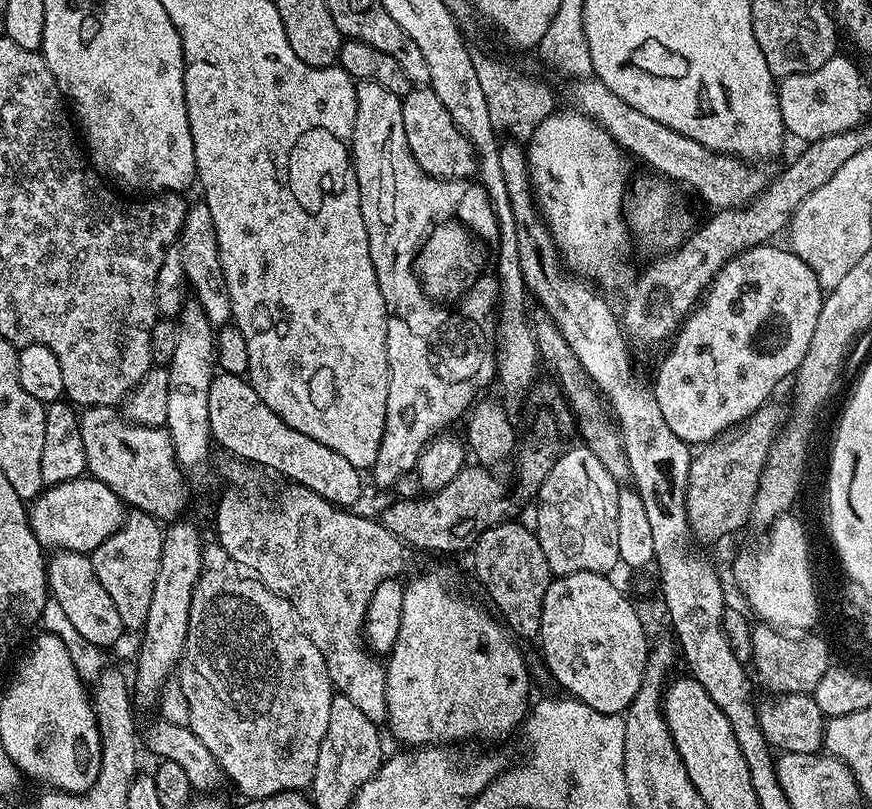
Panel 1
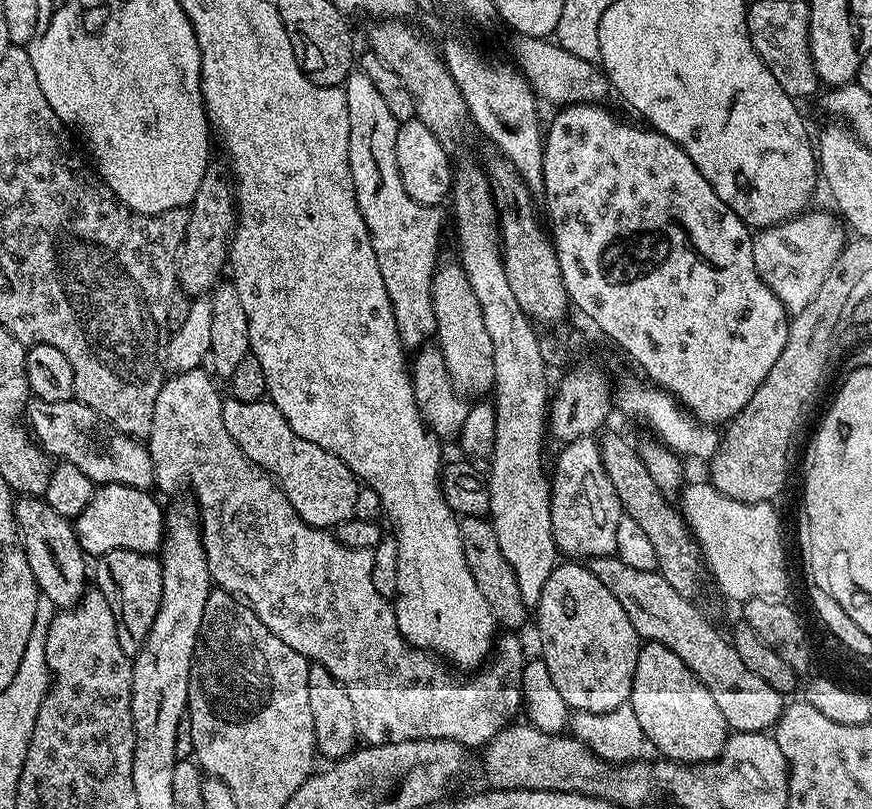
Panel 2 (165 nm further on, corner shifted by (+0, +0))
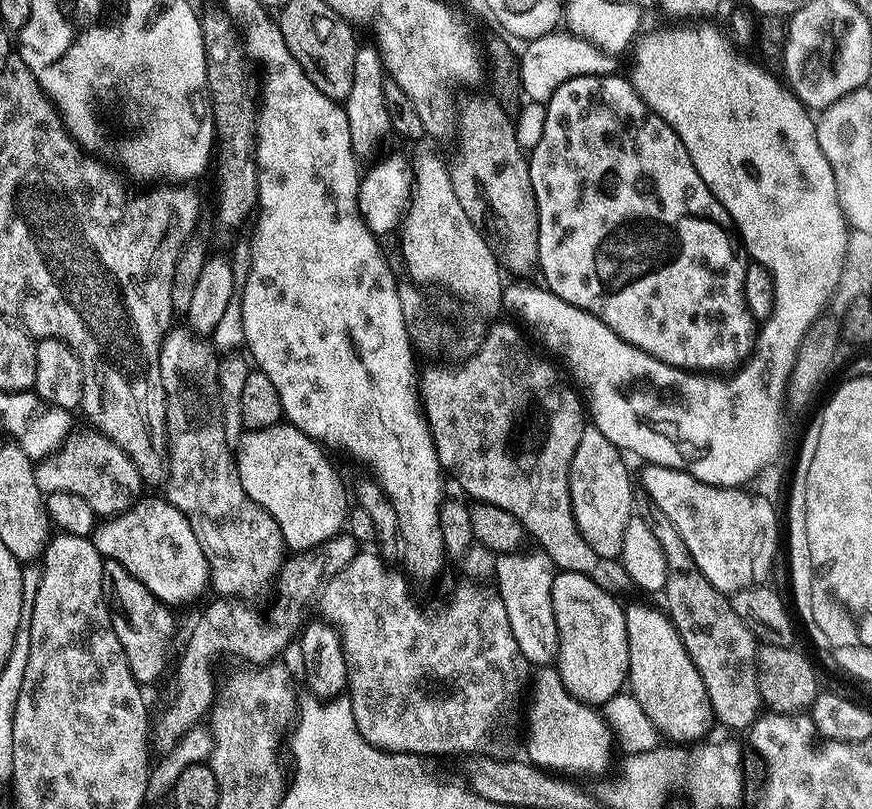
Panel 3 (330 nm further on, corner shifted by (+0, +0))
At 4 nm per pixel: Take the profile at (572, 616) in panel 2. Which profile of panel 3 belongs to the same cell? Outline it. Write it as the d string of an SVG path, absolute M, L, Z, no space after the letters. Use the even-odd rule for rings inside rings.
M557 571L553 575L552 605L560 643L558 671L569 694L584 704L604 705L607 700L621 692L628 679L625 605L619 604L616 600L619 599L613 593L602 590L602 586L594 586L594 582L590 582L590 578L586 578L586 574Z

